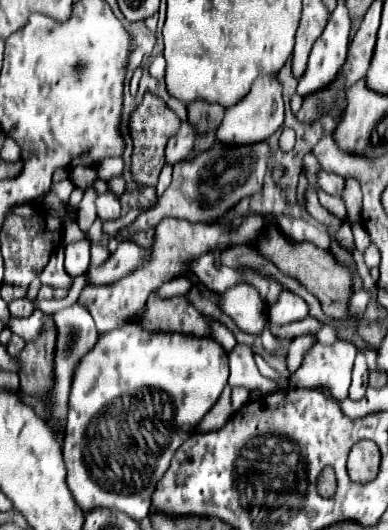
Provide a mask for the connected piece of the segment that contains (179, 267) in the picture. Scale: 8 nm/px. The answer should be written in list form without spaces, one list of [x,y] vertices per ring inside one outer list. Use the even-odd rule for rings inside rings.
[[[258,214],[246,216],[246,220],[240,224],[240,228],[234,234],[226,234],[224,232],[226,226],[218,226],[218,224],[190,224],[188,220],[166,218],[156,226],[156,240],[152,244],[154,254],[152,254],[150,262],[136,268],[136,272],[132,272],[130,276],[126,276],[114,284],[86,286],[78,298],[78,304],[86,304],[94,322],[108,324],[108,332],[110,332],[110,330],[118,328],[124,320],[134,316],[146,304],[148,294],[152,290],[156,290],[164,280],[184,274],[186,262],[190,262],[192,258],[196,258],[200,254],[214,252],[216,248],[226,248],[230,244],[250,244],[256,238],[256,232],[260,232],[260,228],[262,228],[262,216],[258,216]],[[212,242],[224,244],[224,246],[212,246]]]

